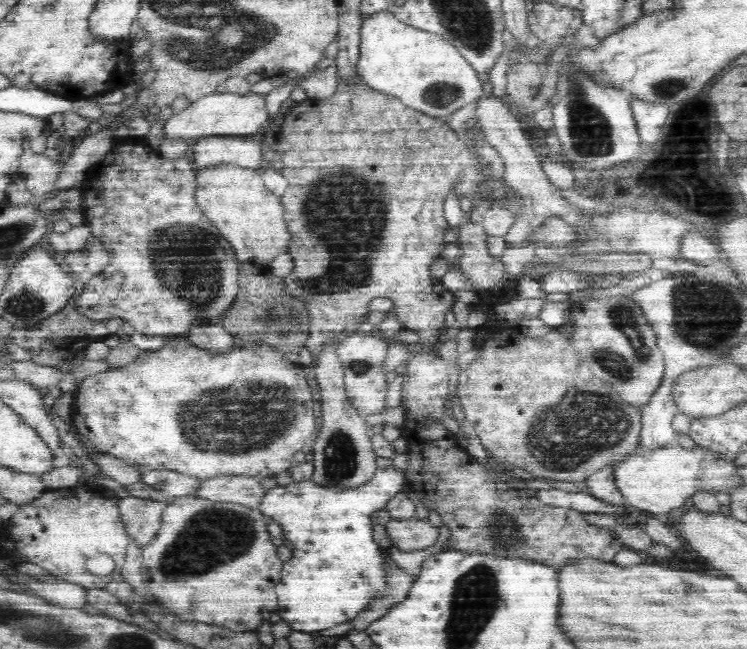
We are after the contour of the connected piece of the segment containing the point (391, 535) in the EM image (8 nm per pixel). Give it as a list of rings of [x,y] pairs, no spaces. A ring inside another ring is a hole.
[[[419,519],[394,520],[384,524],[388,538],[400,552],[412,552],[432,545],[439,536],[439,530]]]

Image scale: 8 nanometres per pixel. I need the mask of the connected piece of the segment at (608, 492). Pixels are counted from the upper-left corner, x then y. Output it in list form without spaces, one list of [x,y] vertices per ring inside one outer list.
[[[624,454],[622,458],[614,458],[610,462],[600,466],[596,472],[593,472],[588,478],[588,493],[594,497],[602,498],[604,501],[614,503],[616,505],[626,505],[626,497],[622,495],[622,491],[618,488],[615,472],[617,466],[630,454]]]

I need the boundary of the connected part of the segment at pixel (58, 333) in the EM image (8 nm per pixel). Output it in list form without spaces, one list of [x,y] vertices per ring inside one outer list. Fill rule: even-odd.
[[[67,304],[57,311],[34,324],[34,326],[12,326],[10,330],[11,342],[28,350],[34,364],[46,367],[60,366],[64,362],[74,360],[84,348],[108,335],[114,335],[124,326],[123,318],[113,318],[107,321],[93,321],[84,315],[77,315],[72,304]]]

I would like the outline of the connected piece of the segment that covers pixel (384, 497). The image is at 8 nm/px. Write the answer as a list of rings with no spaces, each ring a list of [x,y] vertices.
[[[392,467],[388,469],[378,469],[374,478],[369,480],[364,486],[354,490],[345,490],[344,492],[339,492],[338,489],[322,488],[312,481],[304,480],[302,482],[290,482],[290,484],[282,486],[277,485],[275,488],[270,489],[268,493],[262,497],[262,501],[258,506],[259,510],[264,514],[274,518],[282,525],[284,529],[284,537],[295,546],[293,550],[293,557],[290,562],[284,564],[284,570],[278,584],[276,584],[274,591],[277,595],[278,602],[278,613],[281,616],[282,621],[286,622],[288,627],[292,628],[292,631],[304,632],[304,633],[316,633],[323,631],[334,624],[342,624],[342,622],[349,622],[353,620],[354,616],[370,602],[370,596],[372,596],[372,590],[380,590],[382,584],[384,584],[384,574],[383,563],[382,563],[382,553],[380,553],[380,548],[378,543],[373,540],[373,524],[371,522],[371,515],[374,512],[378,512],[381,509],[384,510],[385,505],[400,491],[402,490],[403,484],[403,473],[400,470],[396,470]]]

